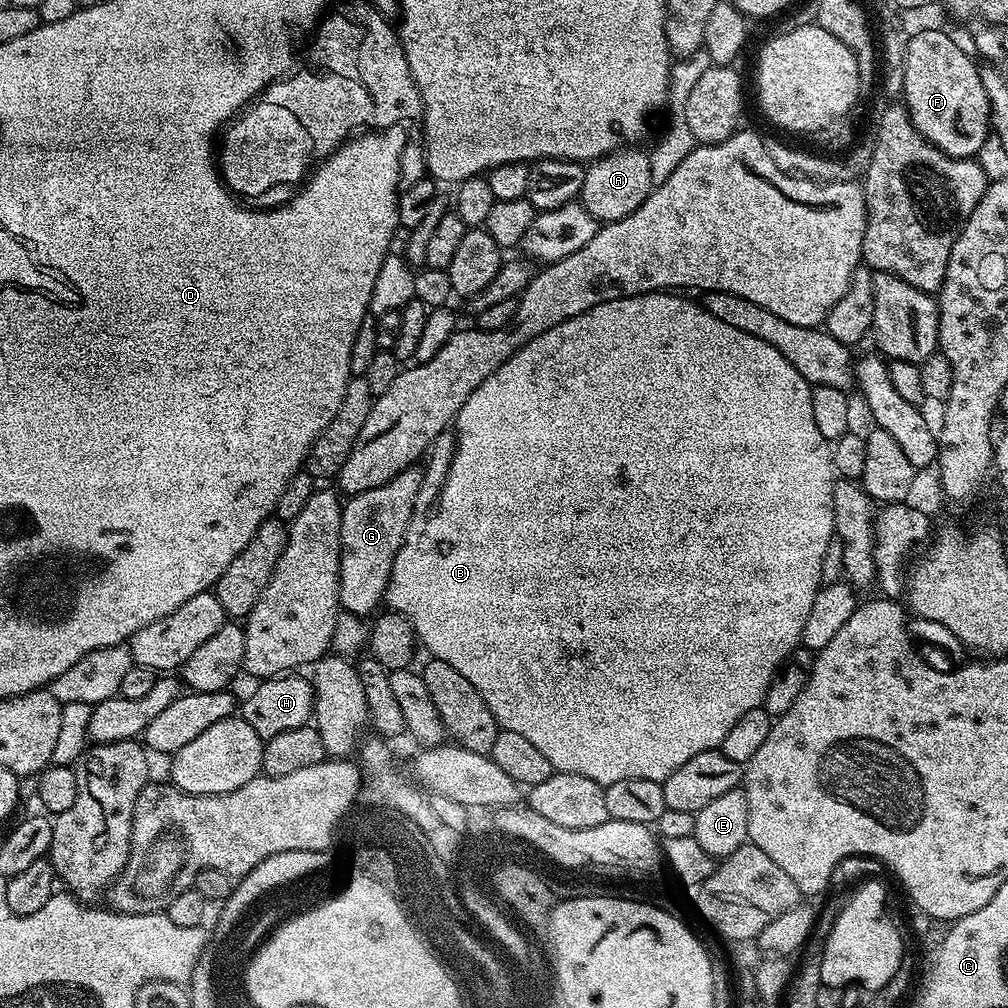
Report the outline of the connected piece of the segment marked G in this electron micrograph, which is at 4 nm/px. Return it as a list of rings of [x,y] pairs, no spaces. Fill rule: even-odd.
[[[413,466],[390,478],[390,482],[374,486],[369,492],[348,496],[343,501],[340,510],[340,606],[345,613],[368,618],[381,607],[388,581],[392,579],[394,558],[406,538],[423,481],[424,468]]]

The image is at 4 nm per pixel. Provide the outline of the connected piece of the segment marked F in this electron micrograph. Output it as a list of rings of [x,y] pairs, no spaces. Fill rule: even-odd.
[[[924,28],[921,32],[913,31],[909,38],[909,49],[906,50],[905,84],[902,93],[908,117],[912,119],[913,126],[920,131],[922,138],[929,140],[938,150],[942,150],[945,156],[963,160],[979,157],[984,143],[990,140],[990,113],[986,90],[982,90],[982,78],[977,61],[969,56],[946,33],[939,32],[936,28]]]

